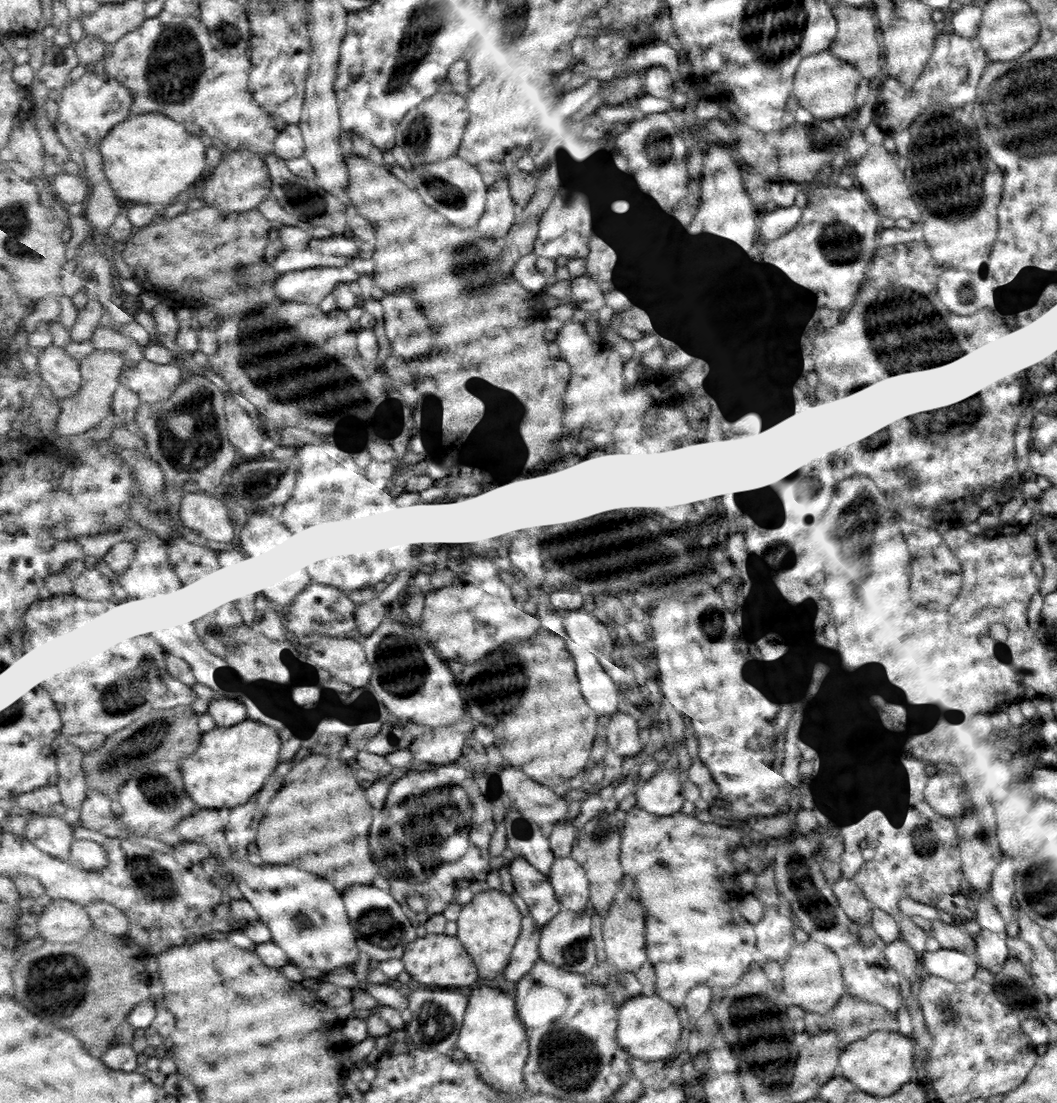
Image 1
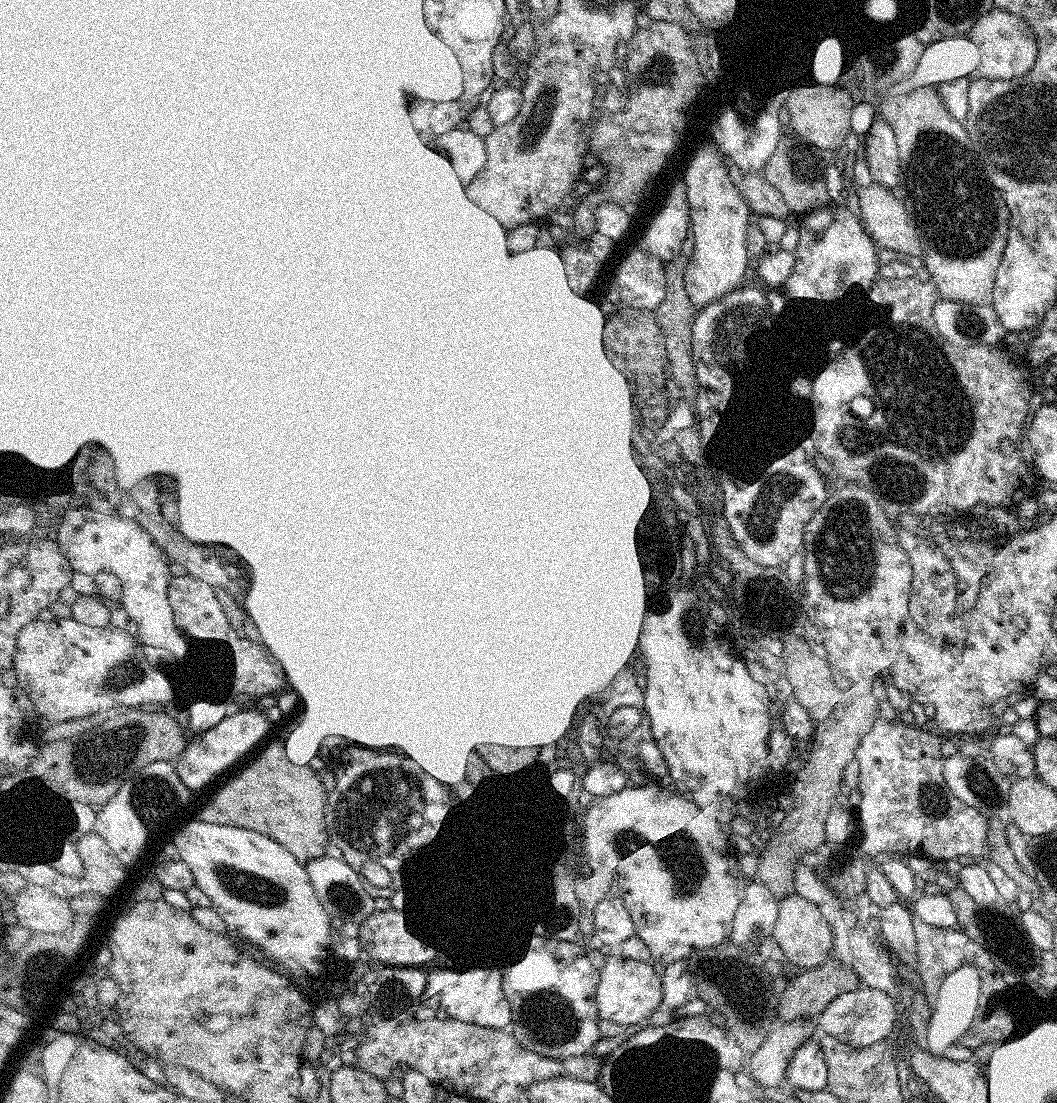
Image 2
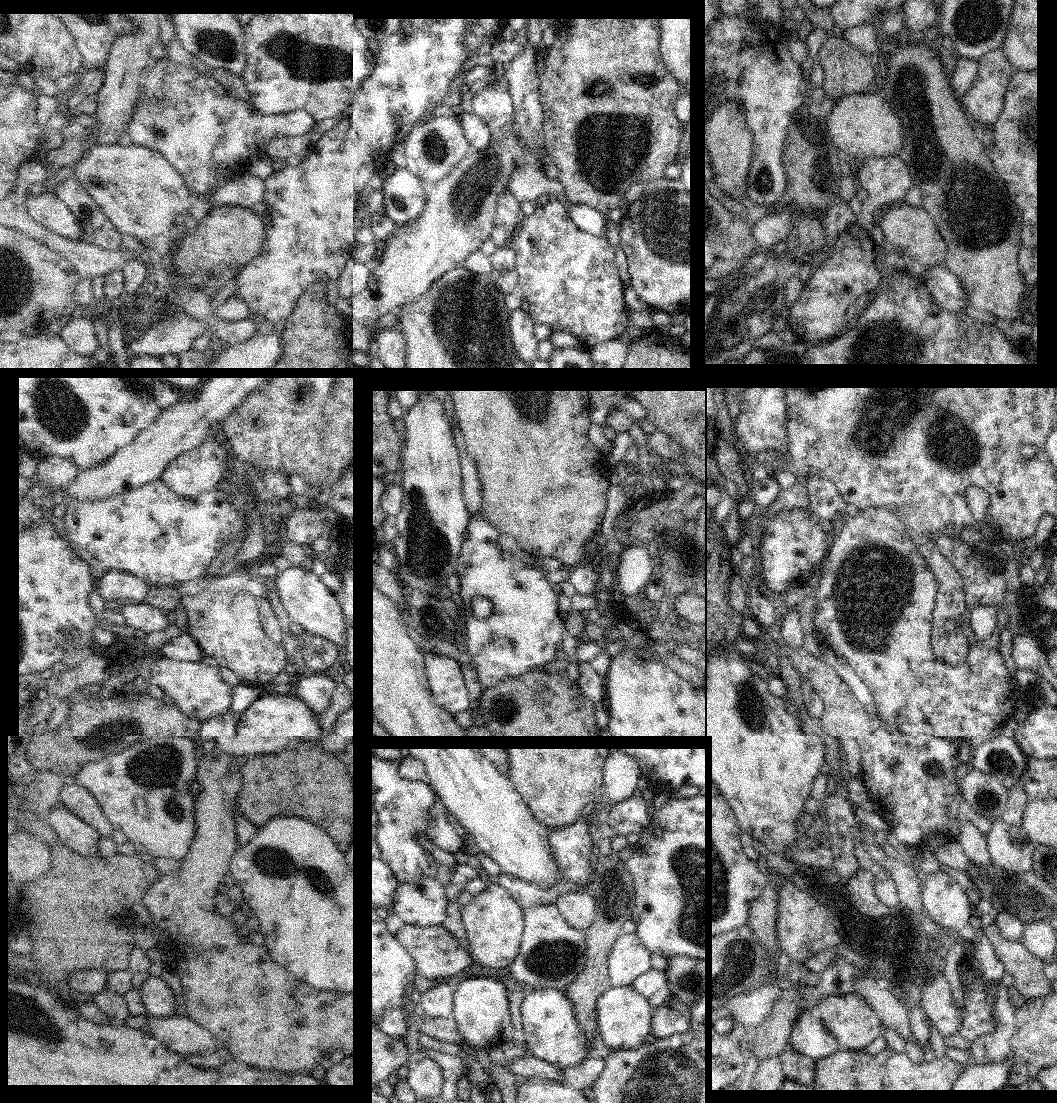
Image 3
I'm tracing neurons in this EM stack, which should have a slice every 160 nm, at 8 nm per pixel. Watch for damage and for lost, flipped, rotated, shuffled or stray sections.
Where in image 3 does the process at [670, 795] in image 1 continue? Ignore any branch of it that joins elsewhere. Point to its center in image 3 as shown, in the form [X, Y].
[630, 817]

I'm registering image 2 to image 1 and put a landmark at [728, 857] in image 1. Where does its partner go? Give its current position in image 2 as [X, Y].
[710, 816]

